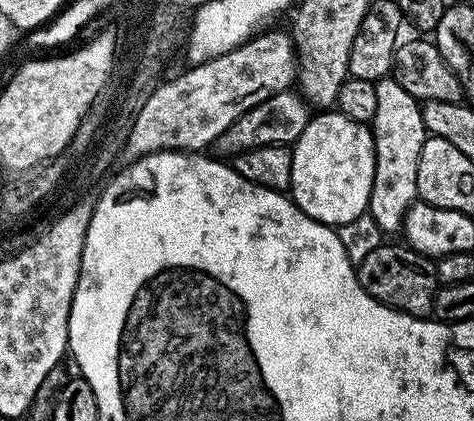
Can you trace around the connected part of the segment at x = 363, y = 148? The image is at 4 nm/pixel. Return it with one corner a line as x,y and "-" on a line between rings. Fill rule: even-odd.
337,109
324,110
310,119
301,137
295,140
291,160
290,198
318,223
338,229
370,208
375,142
368,124
353,121

